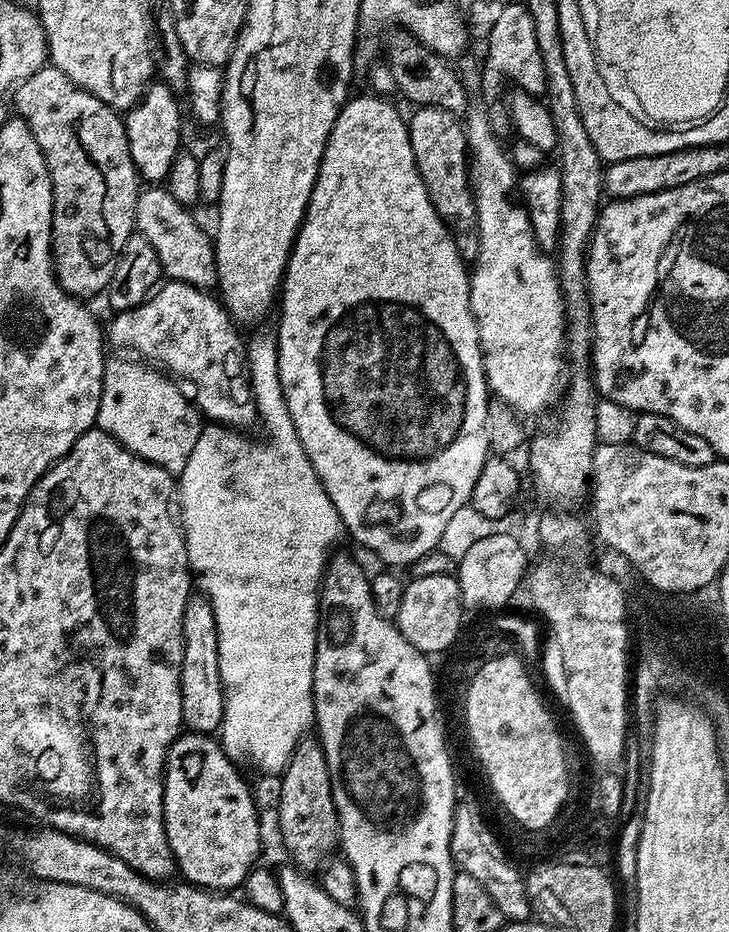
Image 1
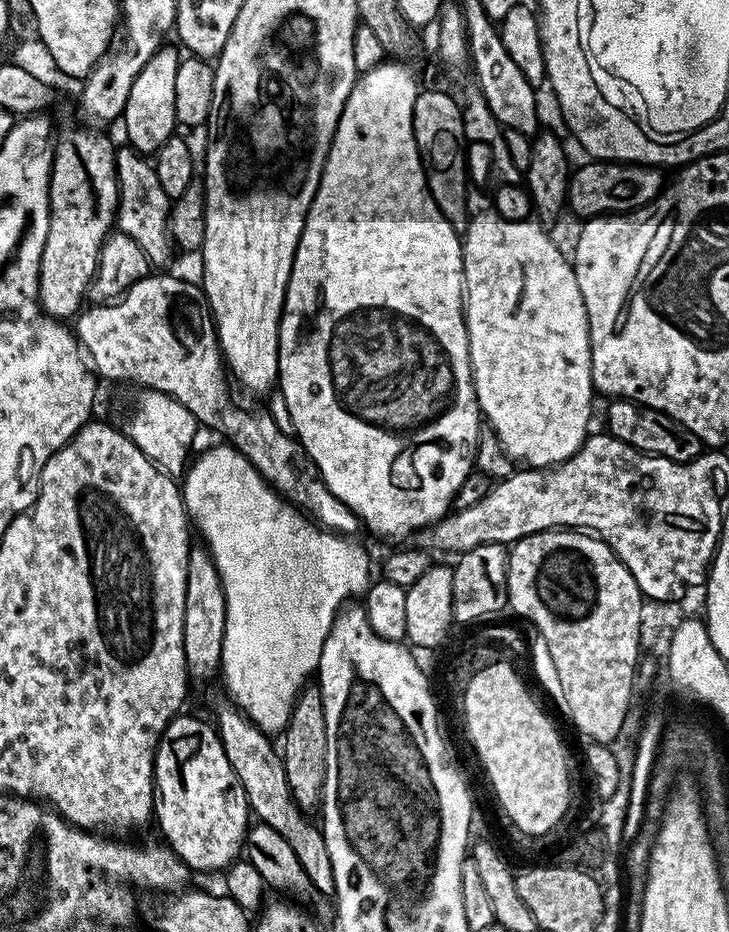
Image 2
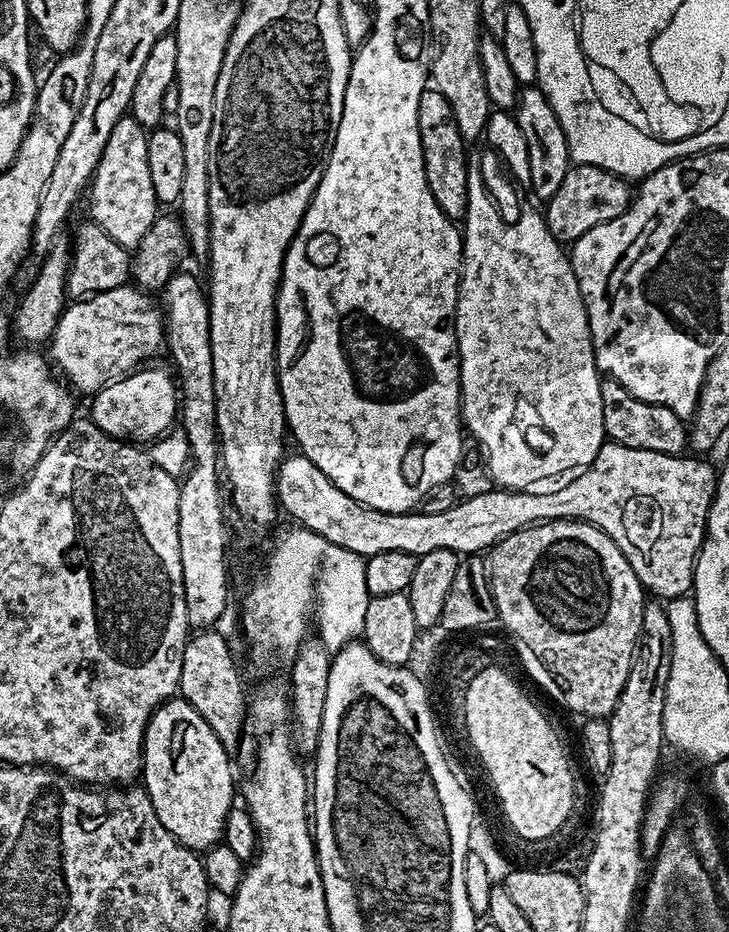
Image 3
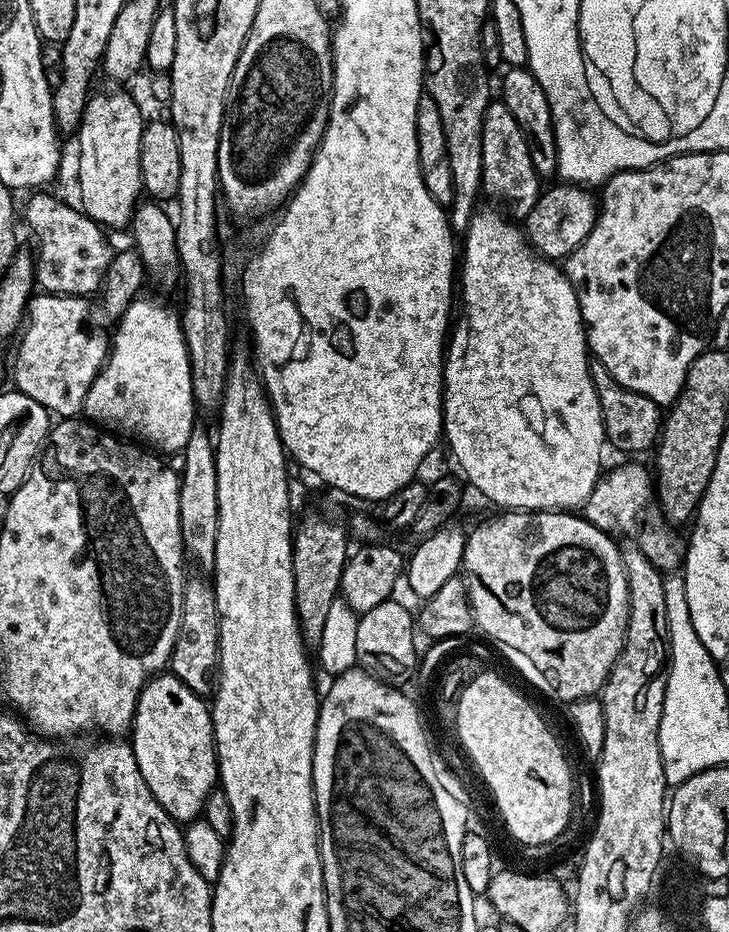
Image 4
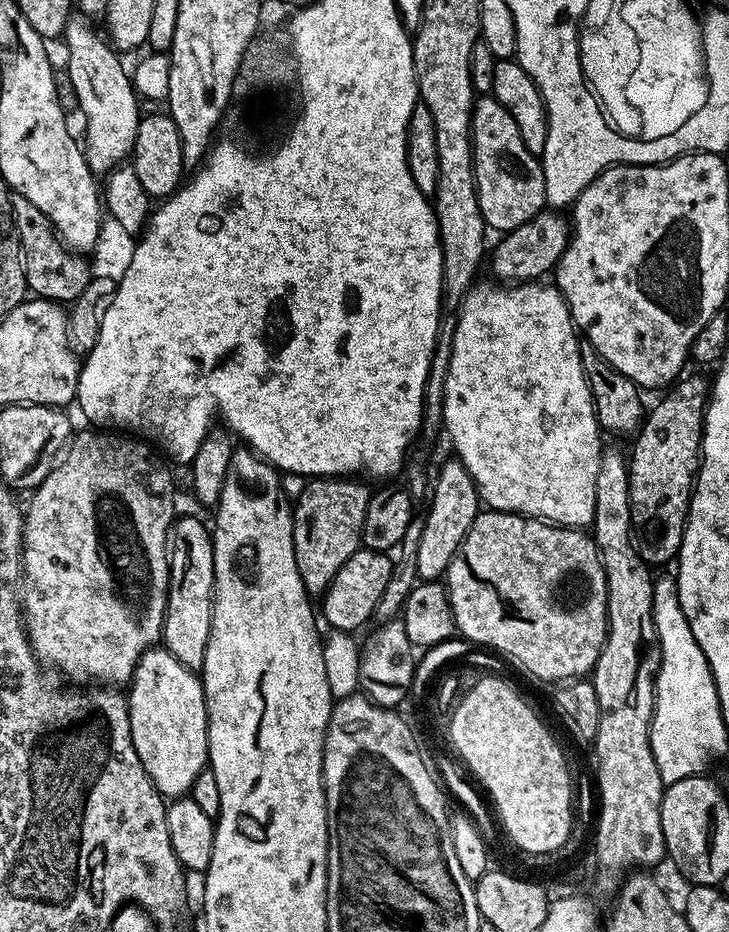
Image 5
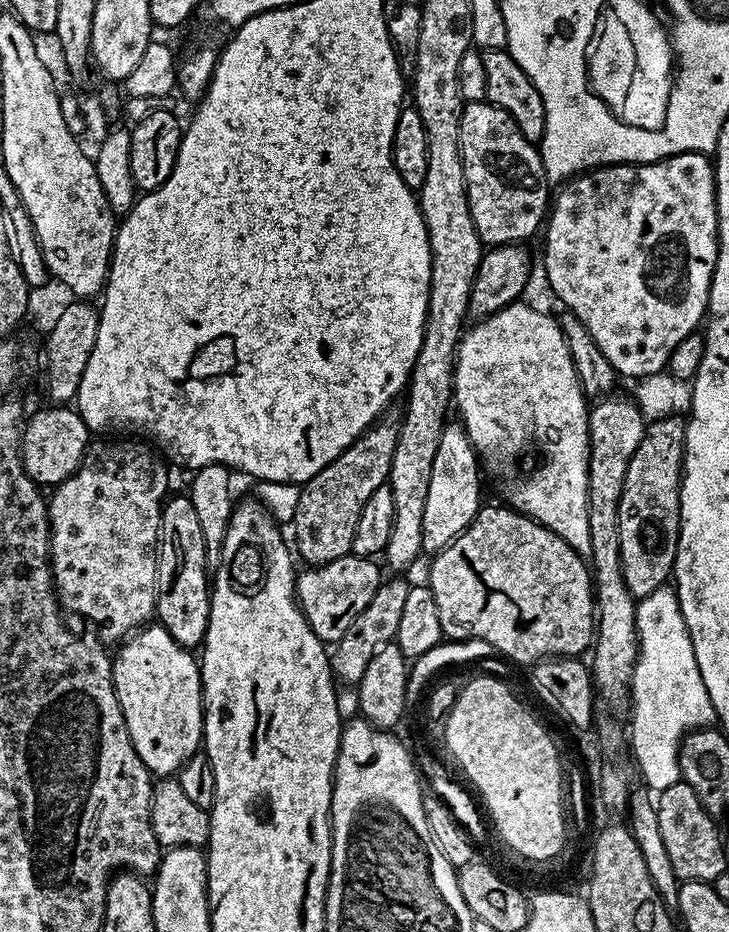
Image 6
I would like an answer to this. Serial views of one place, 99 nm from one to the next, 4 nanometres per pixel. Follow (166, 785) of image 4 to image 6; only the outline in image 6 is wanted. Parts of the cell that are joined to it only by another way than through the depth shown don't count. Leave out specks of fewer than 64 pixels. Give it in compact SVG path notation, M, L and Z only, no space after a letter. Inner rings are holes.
M145 626L139 629L135 634L129 635L119 648L120 653L115 653L112 662L112 681L134 750L153 777L171 777L179 773L180 767L202 748L204 698L200 687L200 666L197 657L189 649L174 642L174 638L170 638L170 634L166 634L166 630L159 626Z

